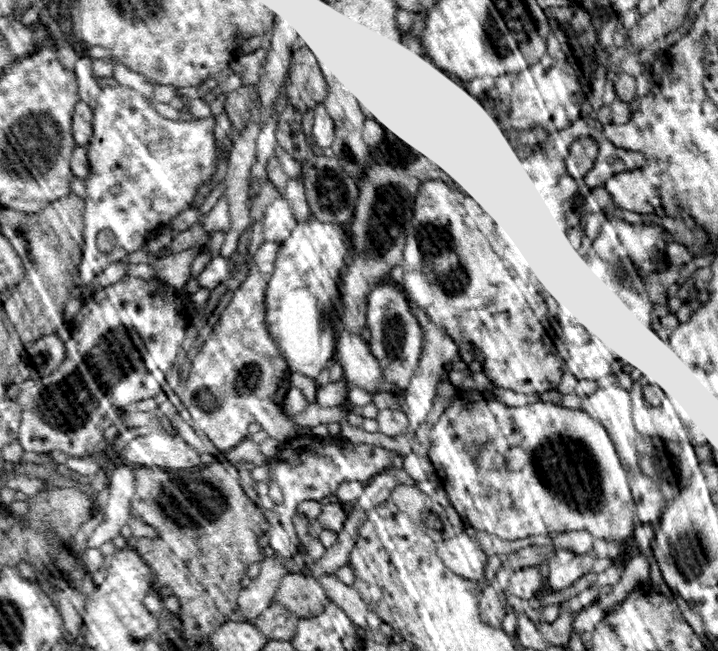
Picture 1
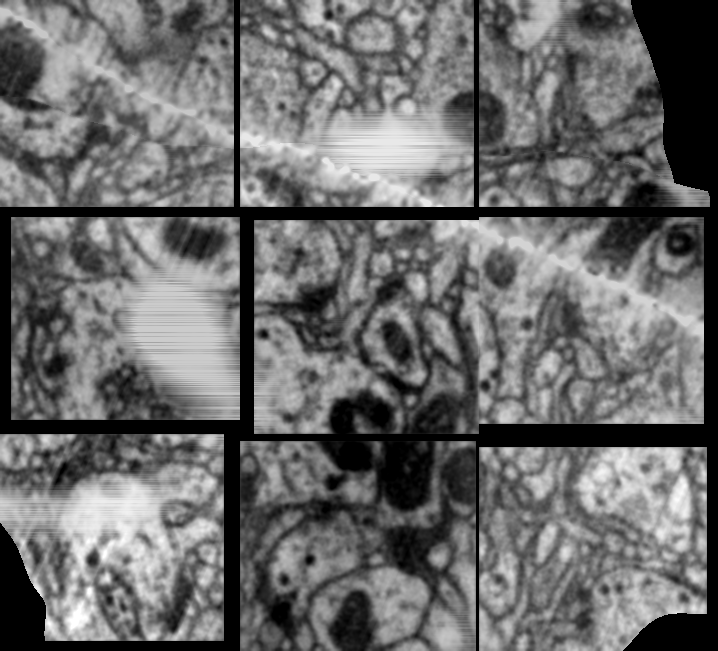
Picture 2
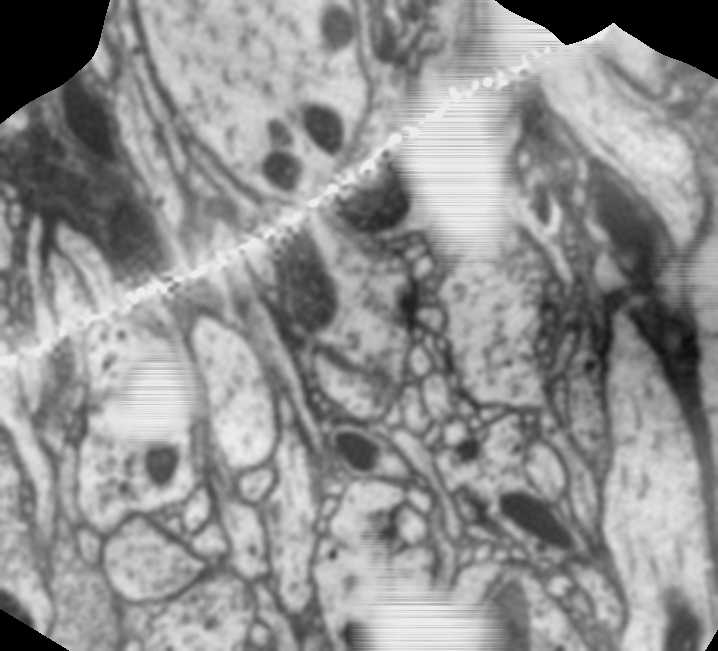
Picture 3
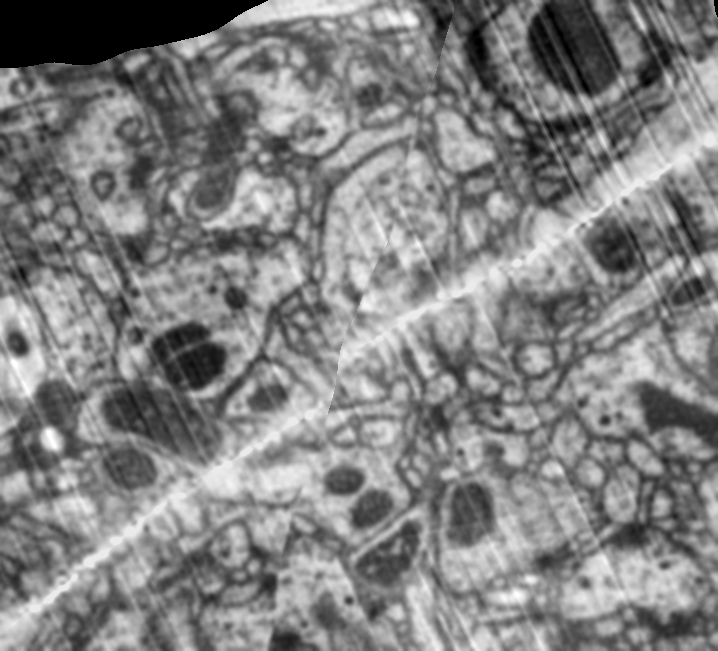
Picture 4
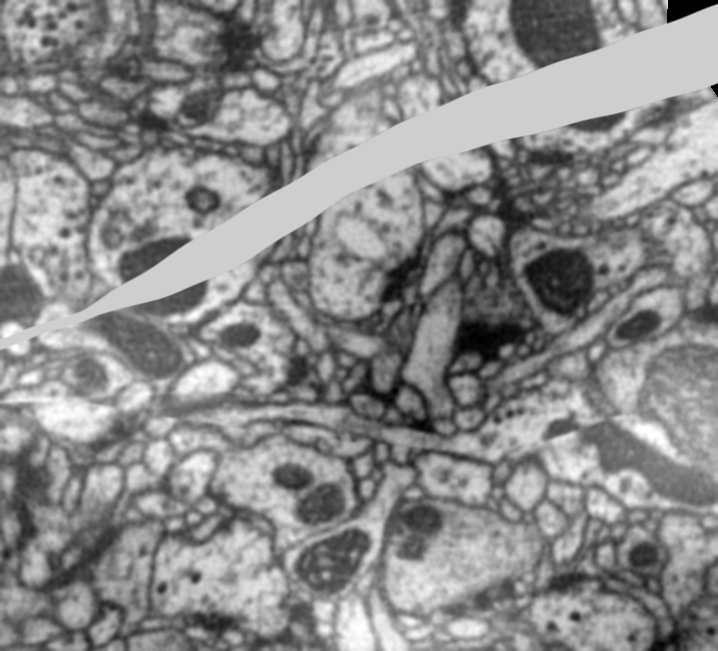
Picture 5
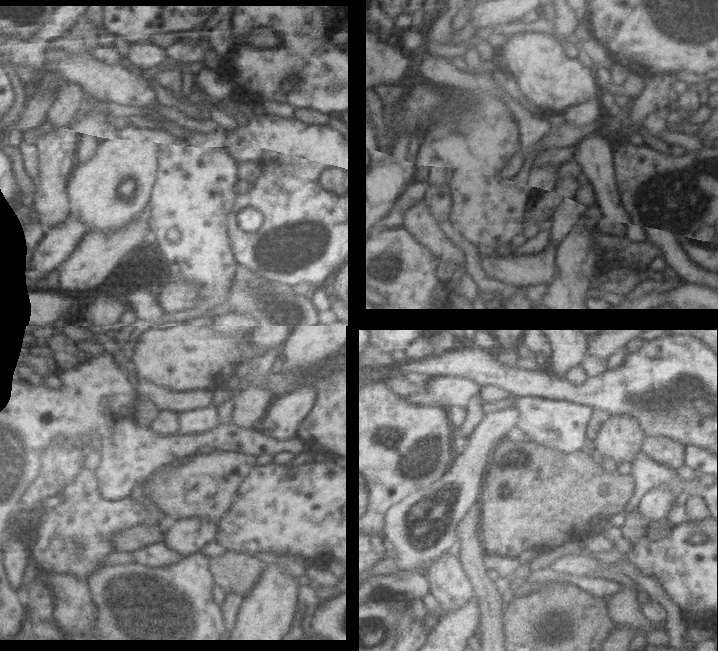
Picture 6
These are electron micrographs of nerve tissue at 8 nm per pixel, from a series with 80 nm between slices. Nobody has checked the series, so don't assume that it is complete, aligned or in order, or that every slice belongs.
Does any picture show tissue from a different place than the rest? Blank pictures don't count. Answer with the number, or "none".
3

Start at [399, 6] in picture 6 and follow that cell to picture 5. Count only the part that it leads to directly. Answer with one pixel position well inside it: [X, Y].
[285, 15]

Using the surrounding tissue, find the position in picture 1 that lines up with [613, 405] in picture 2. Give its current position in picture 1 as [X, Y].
[165, 220]

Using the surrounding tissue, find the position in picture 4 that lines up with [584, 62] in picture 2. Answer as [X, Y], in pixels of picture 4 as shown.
[519, 638]

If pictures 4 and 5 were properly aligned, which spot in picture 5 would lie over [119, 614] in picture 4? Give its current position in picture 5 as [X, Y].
[79, 560]

